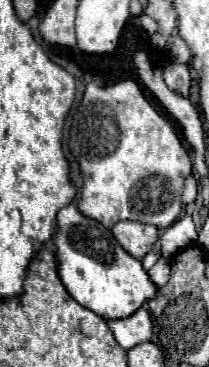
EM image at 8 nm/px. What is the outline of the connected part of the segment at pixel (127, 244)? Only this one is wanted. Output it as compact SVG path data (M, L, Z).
M120 221L112 227L116 241L136 259L142 259L158 241L160 231L154 225L144 225L136 221Z

